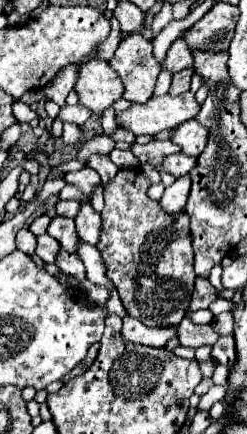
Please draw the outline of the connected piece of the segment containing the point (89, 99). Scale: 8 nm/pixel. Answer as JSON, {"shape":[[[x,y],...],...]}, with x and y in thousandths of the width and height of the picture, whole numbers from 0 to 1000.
{"shape":[[[372,131],[372,141],[340,141],[340,150],[316,154],[300,210],[316,214],[332,242],[381,260],[413,260],[494,224],[502,200],[429,141]]]}

